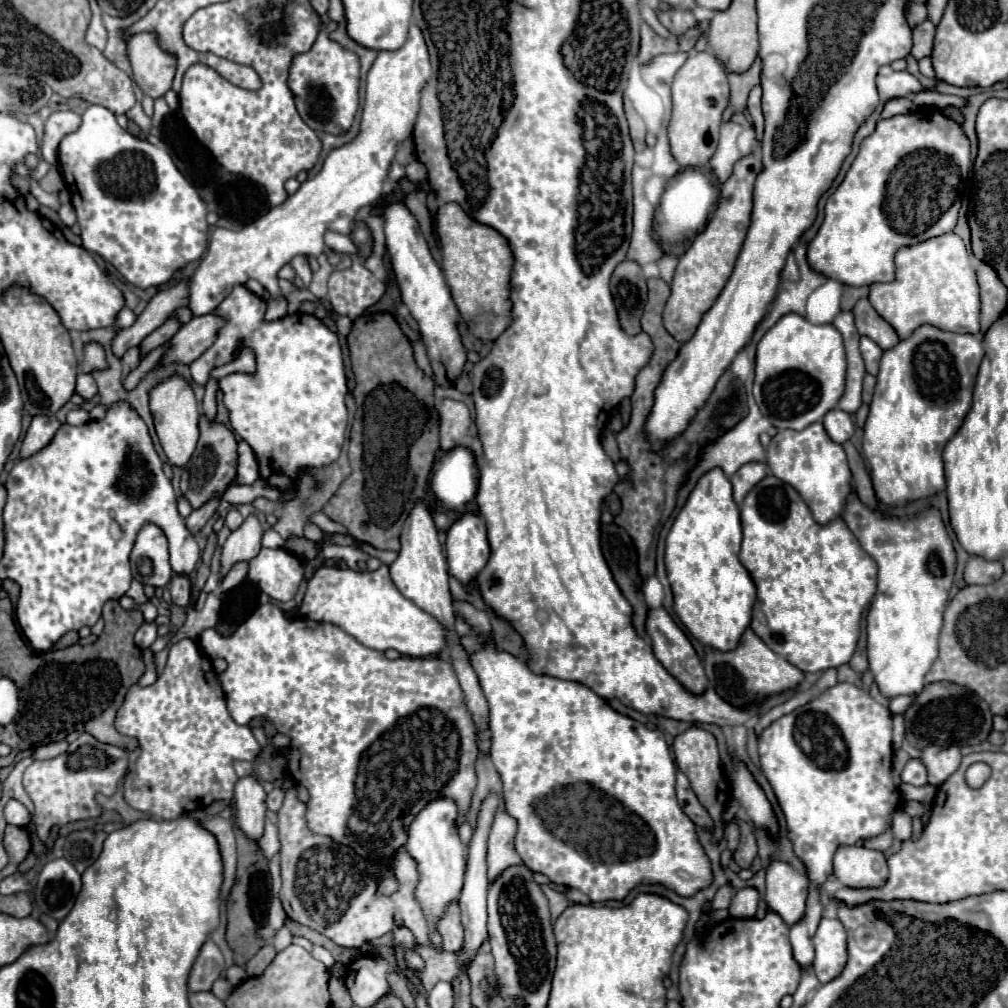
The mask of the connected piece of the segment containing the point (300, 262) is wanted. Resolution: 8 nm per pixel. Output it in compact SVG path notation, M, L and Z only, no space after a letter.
M297 255L297 257L293 257L293 259L291 259L291 265L293 265L295 273L303 279L303 283L305 283L305 285L309 285L309 281L311 281L311 269L309 269L307 257L305 257L305 255Z

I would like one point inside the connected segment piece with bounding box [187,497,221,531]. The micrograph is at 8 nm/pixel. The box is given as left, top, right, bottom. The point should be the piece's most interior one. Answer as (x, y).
(199, 517)

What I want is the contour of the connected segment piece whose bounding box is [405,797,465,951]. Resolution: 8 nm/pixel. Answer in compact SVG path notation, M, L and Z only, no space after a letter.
M437 797L437 801L429 801L421 813L413 819L413 825L409 825L409 837L407 837L407 851L417 861L419 867L419 885L417 885L417 899L423 905L429 925L431 925L431 943L439 951L441 937L435 931L437 919L445 913L445 907L451 901L459 899L459 891L463 887L463 875L465 875L465 845L459 841L457 835L457 803L449 797Z

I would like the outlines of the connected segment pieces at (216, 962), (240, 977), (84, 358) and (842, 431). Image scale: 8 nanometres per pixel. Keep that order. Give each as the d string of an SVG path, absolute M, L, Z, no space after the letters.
M207 939L207 943L201 947L201 953L191 969L189 991L191 993L211 991L215 979L221 975L223 969L225 969L225 963L219 947L211 939Z
M233 965L233 967L227 969L227 981L229 981L231 985L239 985L239 983L243 983L245 979L247 979L247 973L245 973L243 967Z
M85 343L83 351L81 351L81 365L85 373L93 373L93 371L105 371L109 369L107 357L105 357L105 349L99 343Z
M831 409L823 417L823 425L825 425L825 431L829 433L829 437L837 443L845 443L847 439L853 437L853 423L851 423L851 417L845 411Z

